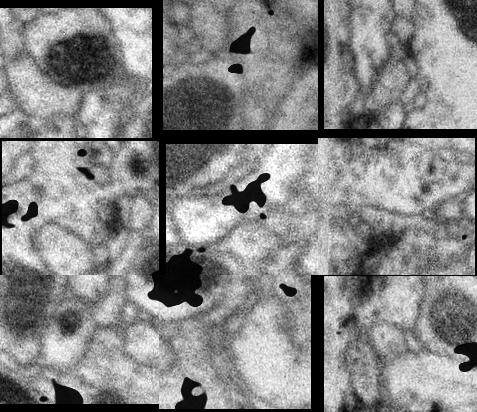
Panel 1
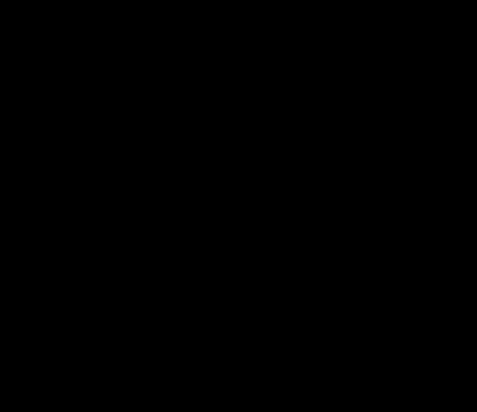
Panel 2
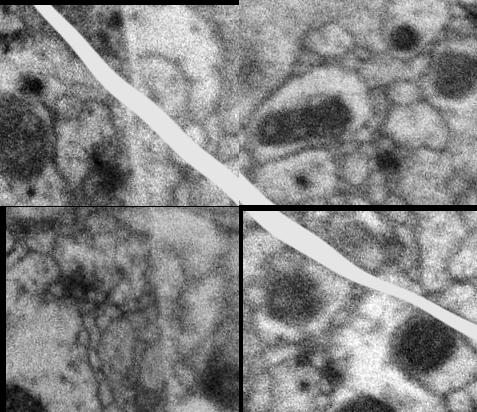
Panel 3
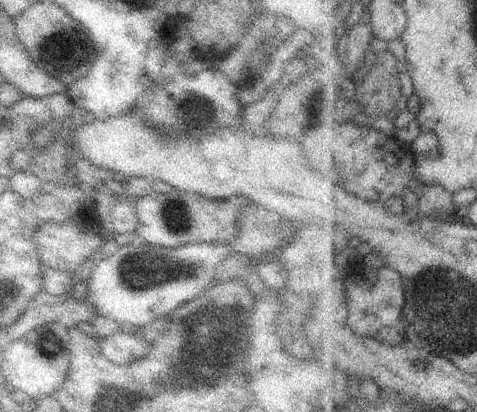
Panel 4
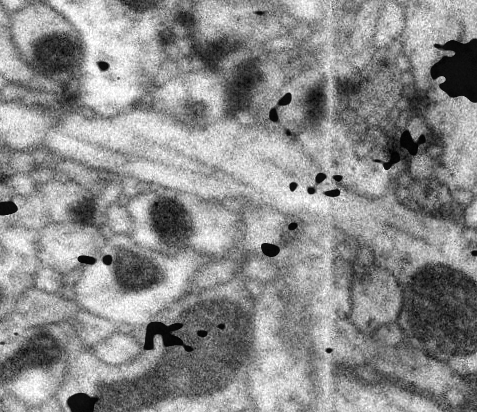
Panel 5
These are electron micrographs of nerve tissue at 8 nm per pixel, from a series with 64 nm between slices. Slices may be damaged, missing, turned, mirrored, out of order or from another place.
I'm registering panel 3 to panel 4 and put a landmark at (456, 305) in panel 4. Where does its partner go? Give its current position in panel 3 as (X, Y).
(4, 149)

